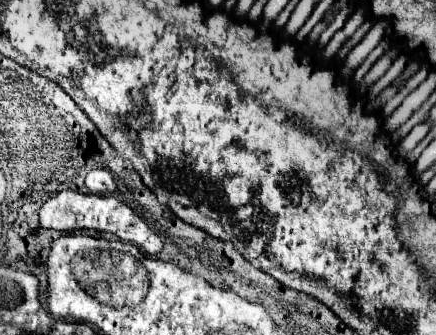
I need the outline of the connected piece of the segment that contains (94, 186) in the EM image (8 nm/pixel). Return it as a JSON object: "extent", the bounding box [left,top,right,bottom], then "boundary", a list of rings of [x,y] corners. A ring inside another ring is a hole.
{"extent":[85,168,117,196],"boundary":[[[101,168],[101,170],[91,170],[85,178],[85,186],[89,188],[91,194],[99,194],[99,196],[111,196],[117,190],[115,178],[109,170]]]}

